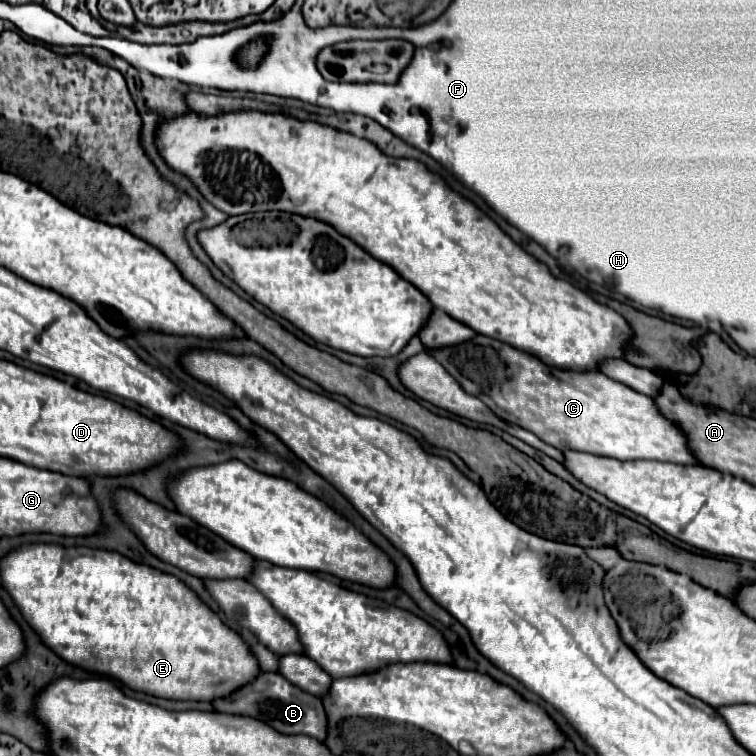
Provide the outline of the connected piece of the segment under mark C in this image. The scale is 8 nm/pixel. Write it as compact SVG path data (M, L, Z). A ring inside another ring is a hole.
M477 334L471 342L451 346L445 350L427 350L443 368L469 392L481 398L499 418L519 424L543 442L563 450L589 452L595 456L617 458L617 460L661 460L675 464L701 464L689 448L687 434L669 418L665 418L653 404L653 398L637 394L633 388L607 378L601 372L565 372L545 366L539 358L525 354L513 346L505 346L493 338Z

